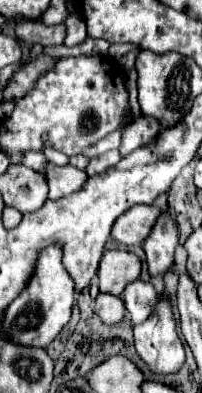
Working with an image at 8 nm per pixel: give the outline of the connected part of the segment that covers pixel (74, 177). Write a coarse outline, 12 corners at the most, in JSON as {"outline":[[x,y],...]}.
{"outline":[[46,161],[48,199],[78,191],[86,173]]}

